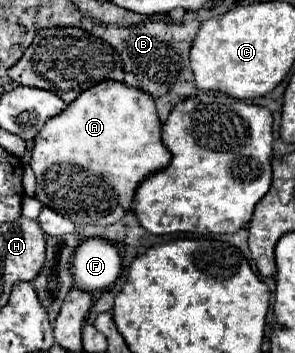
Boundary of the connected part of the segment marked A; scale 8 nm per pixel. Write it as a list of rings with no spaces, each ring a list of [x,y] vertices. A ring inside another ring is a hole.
[[[102,81],[102,83],[94,85],[94,87],[90,87],[88,91],[78,95],[78,99],[74,99],[62,113],[58,113],[56,117],[48,119],[46,125],[42,127],[42,131],[34,137],[34,149],[32,149],[30,165],[32,165],[32,169],[36,173],[36,181],[38,181],[38,185],[36,185],[36,199],[42,201],[44,207],[50,207],[52,211],[60,213],[62,217],[70,219],[76,225],[104,225],[106,227],[106,225],[112,225],[112,223],[120,221],[122,215],[132,207],[132,199],[134,199],[134,191],[136,191],[138,183],[146,175],[154,173],[156,169],[162,169],[164,165],[168,165],[168,161],[170,161],[170,153],[168,153],[168,149],[164,147],[164,143],[160,139],[160,127],[162,127],[162,123],[160,123],[160,119],[156,115],[154,99],[150,95],[146,95],[142,89],[126,87],[124,83],[118,83],[118,81]]]

